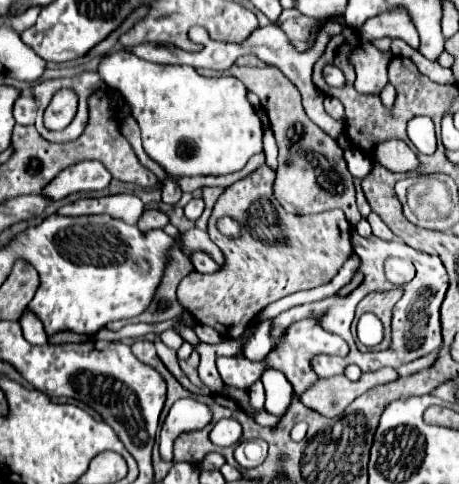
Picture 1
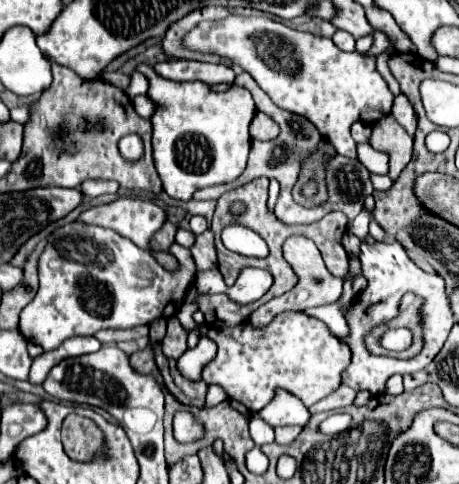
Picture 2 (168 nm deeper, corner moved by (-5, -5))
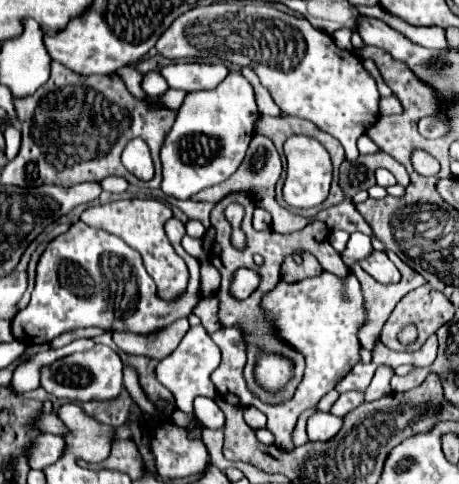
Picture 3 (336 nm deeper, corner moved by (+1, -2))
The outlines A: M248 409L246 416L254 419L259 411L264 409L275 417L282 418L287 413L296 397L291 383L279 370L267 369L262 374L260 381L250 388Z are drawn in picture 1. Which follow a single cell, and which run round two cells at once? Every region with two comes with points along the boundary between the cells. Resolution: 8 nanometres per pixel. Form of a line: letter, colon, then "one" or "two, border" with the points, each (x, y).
A: two, border (260, 381), (265, 395), (264, 408)

